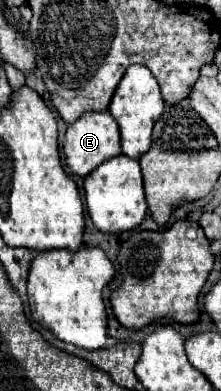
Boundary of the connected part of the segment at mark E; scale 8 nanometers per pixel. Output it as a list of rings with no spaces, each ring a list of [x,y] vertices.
[[[108,111],[82,113],[72,125],[68,125],[62,149],[64,149],[66,165],[70,167],[70,171],[80,177],[86,177],[102,161],[114,155],[120,155],[120,133],[118,133],[118,125],[114,123],[114,117]]]

